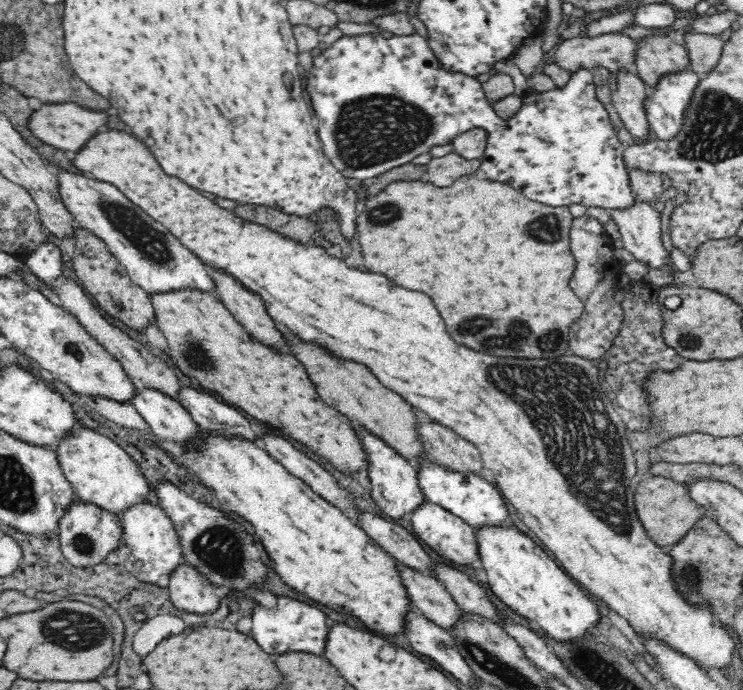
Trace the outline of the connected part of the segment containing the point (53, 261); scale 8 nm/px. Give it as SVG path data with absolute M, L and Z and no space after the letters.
M42 241L33 253L28 254L24 263L44 284L50 284L62 276L60 249L51 241Z

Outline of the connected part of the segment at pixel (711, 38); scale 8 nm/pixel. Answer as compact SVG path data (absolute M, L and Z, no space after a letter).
M685 29L681 32L681 36L686 44L684 48L690 57L688 70L698 75L710 72L720 60L722 50L724 50L725 42L720 35L694 33Z

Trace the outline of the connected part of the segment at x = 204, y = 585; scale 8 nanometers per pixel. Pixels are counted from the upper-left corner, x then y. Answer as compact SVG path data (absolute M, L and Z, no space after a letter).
M186 562L178 565L173 573L169 574L169 584L167 586L169 598L173 605L186 612L205 615L214 612L220 603L220 598L214 593L213 584L196 567L188 565Z

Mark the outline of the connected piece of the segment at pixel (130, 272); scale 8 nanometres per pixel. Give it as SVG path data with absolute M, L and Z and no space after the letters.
M60 169L54 173L62 202L67 211L73 214L74 224L100 237L134 284L140 285L149 295L198 289L217 297L208 266L199 256L188 250L163 224L130 201L116 186L82 172Z

